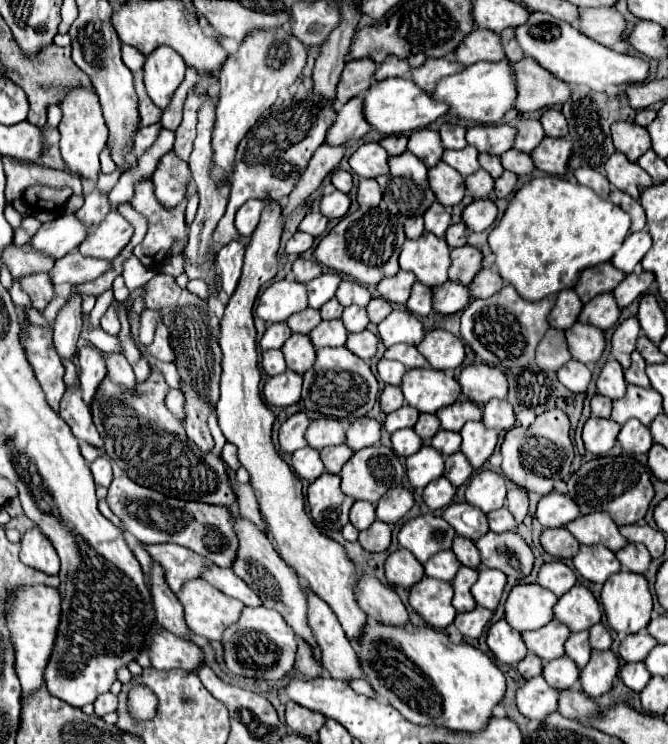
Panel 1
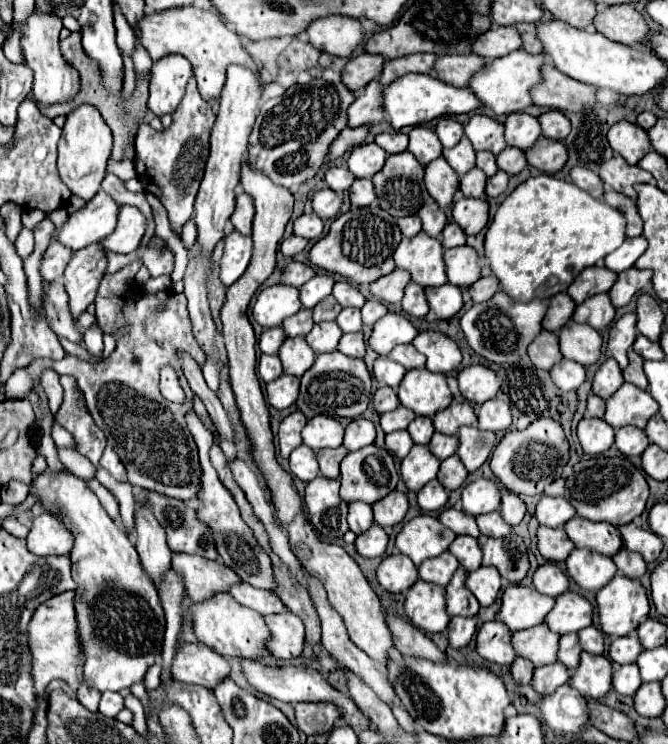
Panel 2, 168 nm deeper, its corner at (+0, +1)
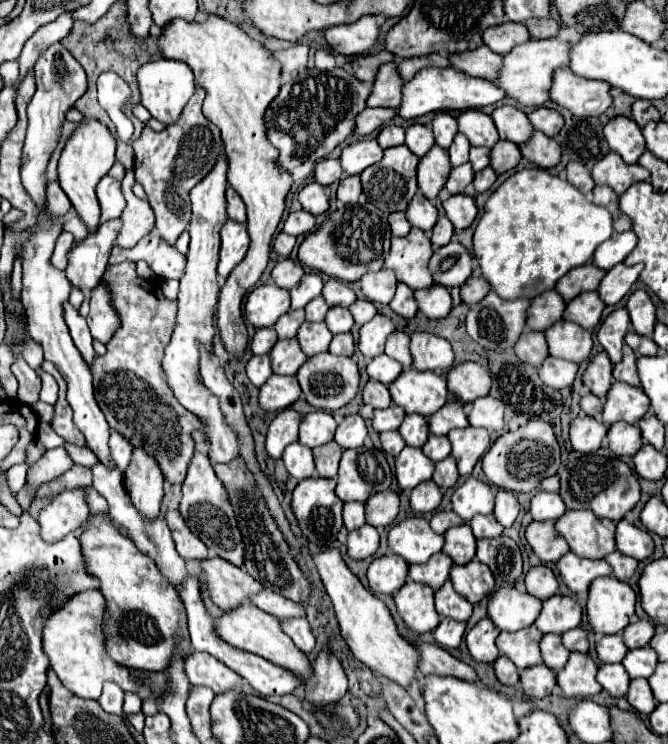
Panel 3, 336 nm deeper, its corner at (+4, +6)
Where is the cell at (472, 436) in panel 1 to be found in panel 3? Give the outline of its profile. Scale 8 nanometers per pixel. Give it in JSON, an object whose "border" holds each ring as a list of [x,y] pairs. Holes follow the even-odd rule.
{"border":[[[457,428],[449,432],[449,440],[451,440],[451,456],[457,460],[459,466],[459,474],[469,476],[473,466],[477,464],[477,460],[487,452],[489,448],[489,432],[485,428]]]}

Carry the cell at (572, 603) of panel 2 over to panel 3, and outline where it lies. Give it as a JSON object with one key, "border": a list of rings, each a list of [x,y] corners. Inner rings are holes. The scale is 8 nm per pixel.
{"border":[[[555,594],[549,600],[543,600],[543,610],[535,620],[535,626],[543,634],[565,634],[581,624],[581,616],[581,606],[573,598]]]}

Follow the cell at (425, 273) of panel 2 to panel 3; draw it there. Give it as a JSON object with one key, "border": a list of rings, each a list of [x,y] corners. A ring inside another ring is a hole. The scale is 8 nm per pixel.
{"border":[[[411,228],[403,238],[391,238],[391,252],[385,258],[385,268],[395,270],[397,280],[409,288],[429,288],[433,284],[429,260],[433,256],[433,246],[429,234]]]}

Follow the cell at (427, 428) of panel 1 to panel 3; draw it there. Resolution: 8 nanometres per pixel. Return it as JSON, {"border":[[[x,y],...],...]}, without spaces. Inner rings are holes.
{"border":[[[407,414],[403,424],[399,426],[399,432],[409,446],[417,446],[417,448],[421,448],[429,438],[427,420],[425,416],[419,416],[419,414]]]}

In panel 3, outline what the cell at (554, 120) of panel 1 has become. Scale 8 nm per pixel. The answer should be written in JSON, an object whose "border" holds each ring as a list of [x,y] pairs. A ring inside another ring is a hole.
{"border":[[[537,108],[537,110],[533,110],[531,114],[529,114],[529,120],[531,120],[531,124],[535,126],[535,130],[541,130],[543,134],[547,134],[547,136],[555,136],[555,134],[559,134],[559,130],[561,130],[561,126],[563,126],[563,118],[561,118],[561,114],[557,112],[557,110],[553,110],[553,108]]]}

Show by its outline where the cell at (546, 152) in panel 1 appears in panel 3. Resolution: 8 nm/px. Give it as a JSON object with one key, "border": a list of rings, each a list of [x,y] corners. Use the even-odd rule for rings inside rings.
{"border":[[[537,130],[519,148],[521,148],[523,158],[527,158],[537,168],[553,168],[561,162],[561,146],[557,146],[557,140],[545,136]]]}

